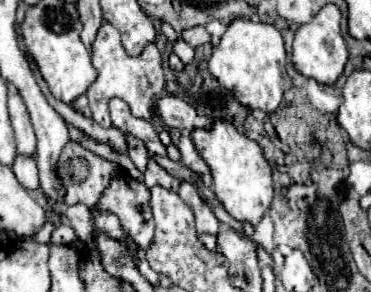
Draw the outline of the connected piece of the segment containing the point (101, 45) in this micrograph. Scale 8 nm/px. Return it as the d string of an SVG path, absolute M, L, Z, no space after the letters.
M103 22L97 34L97 40L93 44L93 66L97 70L97 80L89 86L87 98L89 98L89 108L93 112L93 120L97 124L101 124L103 128L111 128L111 118L109 118L109 108L107 108L111 98L121 98L123 102L127 102L133 116L141 120L151 120L153 100L165 88L161 54L155 48L155 44L149 44L149 48L145 48L141 56L133 58L121 46L119 32L109 22Z

